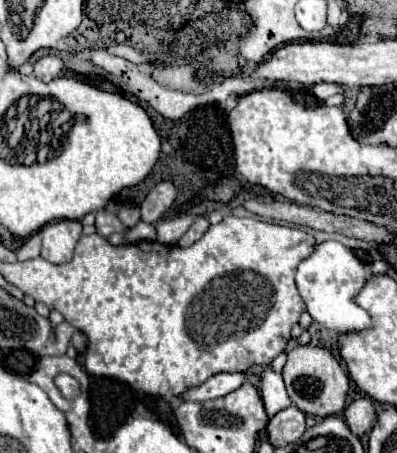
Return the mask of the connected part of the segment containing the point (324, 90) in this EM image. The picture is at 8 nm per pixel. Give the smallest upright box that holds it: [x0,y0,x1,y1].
[310,82,343,101]

